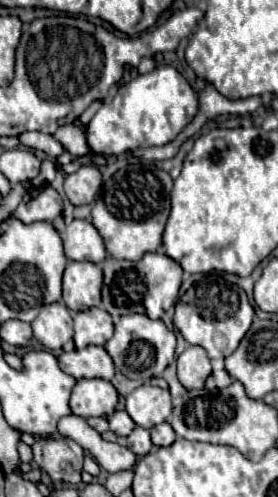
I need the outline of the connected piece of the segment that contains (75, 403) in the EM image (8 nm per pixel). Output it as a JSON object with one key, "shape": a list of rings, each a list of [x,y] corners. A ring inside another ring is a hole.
{"shape":[[[77,380],[71,400],[71,412],[81,418],[111,416],[117,406],[117,390],[109,380]]]}

